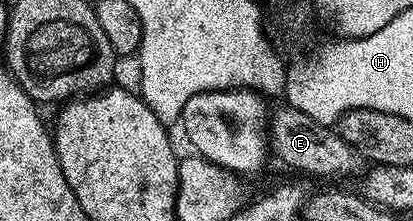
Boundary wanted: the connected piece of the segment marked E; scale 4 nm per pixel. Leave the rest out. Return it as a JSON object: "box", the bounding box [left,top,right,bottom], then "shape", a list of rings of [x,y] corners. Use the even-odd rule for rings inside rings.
{"box":[269,106,361,176],"shape":[[[282,106],[270,113],[269,116],[269,148],[275,156],[287,168],[296,168],[299,172],[308,172],[311,176],[351,176],[358,170],[361,165],[360,157],[355,155],[354,150],[345,143],[326,124],[318,124],[313,118],[309,118],[307,114],[301,114],[301,110],[290,106]]]}

